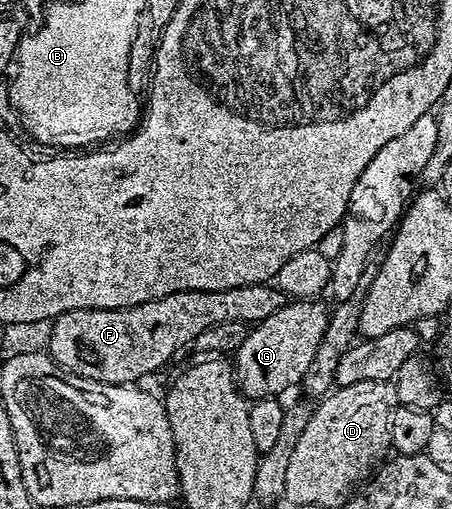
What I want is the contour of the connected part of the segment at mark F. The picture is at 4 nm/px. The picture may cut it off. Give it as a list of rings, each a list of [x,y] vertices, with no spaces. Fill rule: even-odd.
[[[266,282],[219,291],[176,291],[175,294],[127,308],[80,308],[62,312],[52,321],[53,329],[49,332],[47,355],[60,368],[66,368],[76,376],[91,378],[95,382],[104,384],[132,385],[157,371],[172,358],[177,350],[187,344],[189,346],[203,331],[225,322],[261,323],[271,314],[277,313],[288,302],[288,297],[278,290],[276,285]]]

